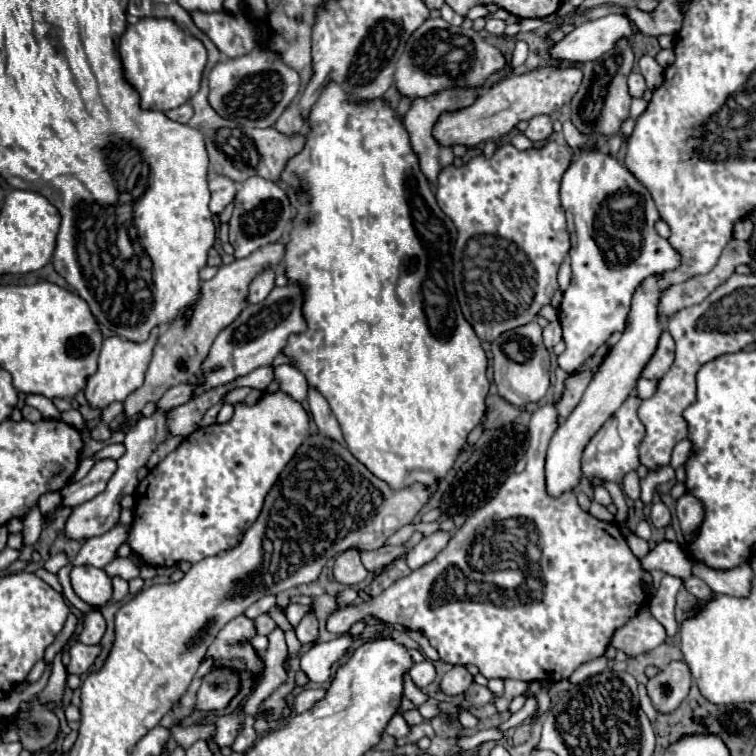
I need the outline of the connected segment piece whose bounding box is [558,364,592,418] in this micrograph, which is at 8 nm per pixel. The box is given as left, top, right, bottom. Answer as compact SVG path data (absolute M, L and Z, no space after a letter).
M584 364L578 368L578 374L570 374L566 384L564 384L564 392L562 392L562 398L558 402L558 414L562 418L566 418L580 402L586 386L590 384L592 380L592 372L590 372L590 366Z

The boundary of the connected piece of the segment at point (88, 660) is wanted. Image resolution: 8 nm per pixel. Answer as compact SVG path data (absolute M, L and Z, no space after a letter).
M76 642L70 648L70 666L68 666L68 674L78 674L82 676L84 672L88 672L88 668L94 664L96 656L100 654L100 646L86 646Z

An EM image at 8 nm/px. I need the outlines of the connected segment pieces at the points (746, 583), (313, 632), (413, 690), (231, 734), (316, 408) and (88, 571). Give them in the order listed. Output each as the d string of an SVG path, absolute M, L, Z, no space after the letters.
M700 560L694 562L692 574L702 578L714 592L738 596L738 598L750 594L750 580L754 576L750 562L744 562L730 570L716 570L716 568L708 568L708 564L700 564Z
M314 610L306 612L306 616L302 618L300 626L296 628L296 636L302 642L314 642L318 638L318 620L316 620Z
M408 674L404 676L404 696L406 696L412 704L416 704L416 706L420 706L429 699L427 694L424 694L420 688L416 688L416 686L412 684L412 680L410 680Z
M234 712L234 714L226 714L226 716L212 716L212 718L206 718L206 722L214 724L216 726L216 736L214 736L214 742L220 744L220 748L228 748L232 746L234 738L238 736L238 728L240 728L240 712Z
M314 388L308 390L308 404L310 404L310 412L312 412L312 418L318 426L318 430L322 430L324 436L328 436L330 440L336 440L340 444L344 444L344 438L342 438L342 430L336 422L336 416L332 414L328 402L324 400L324 396L320 396L320 392L316 392Z
M76 566L72 568L72 586L74 592L92 608L100 608L112 600L112 578L94 566Z

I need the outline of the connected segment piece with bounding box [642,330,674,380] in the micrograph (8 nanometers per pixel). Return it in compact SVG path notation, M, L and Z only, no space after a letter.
M664 330L664 334L660 336L660 344L658 344L658 350L656 354L652 356L652 360L648 362L648 366L644 368L642 376L648 378L648 380L660 380L668 368L672 366L672 360L674 360L674 340L672 336Z

